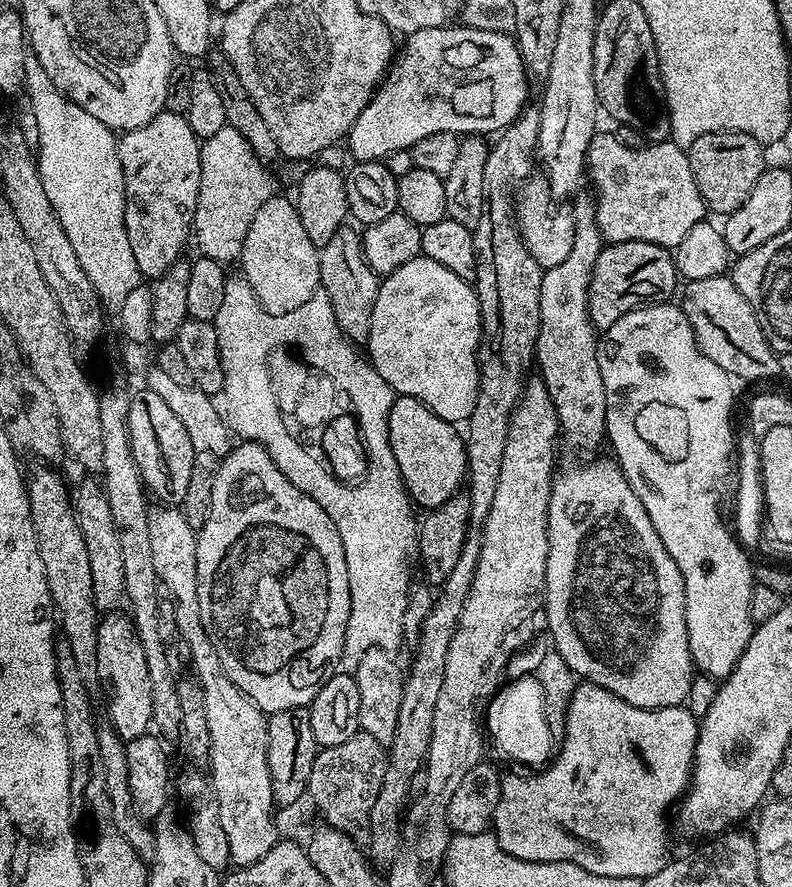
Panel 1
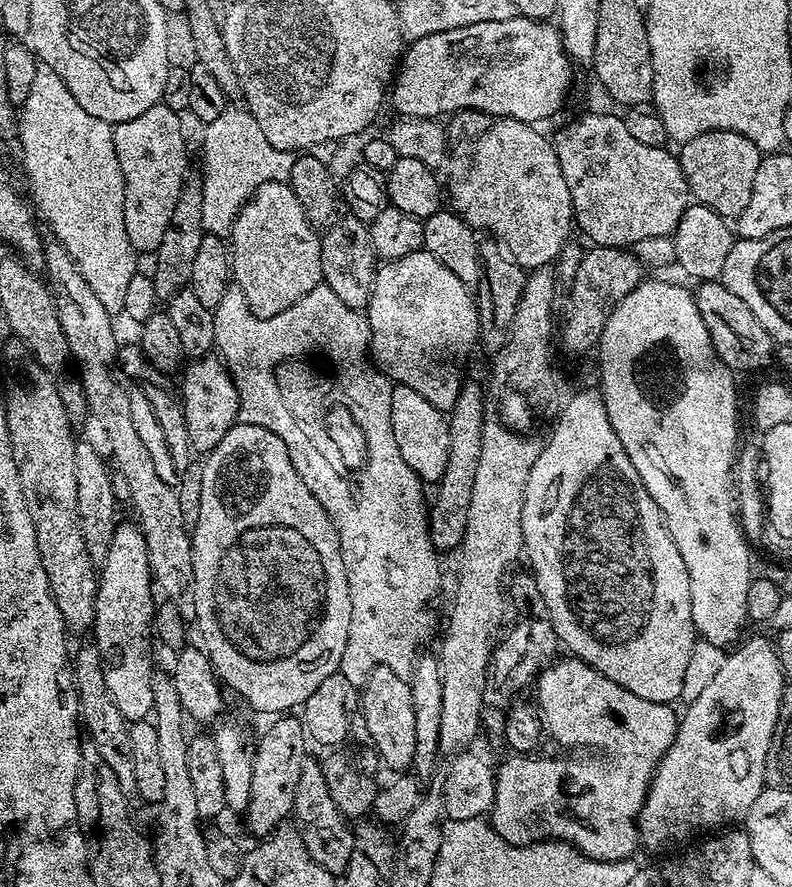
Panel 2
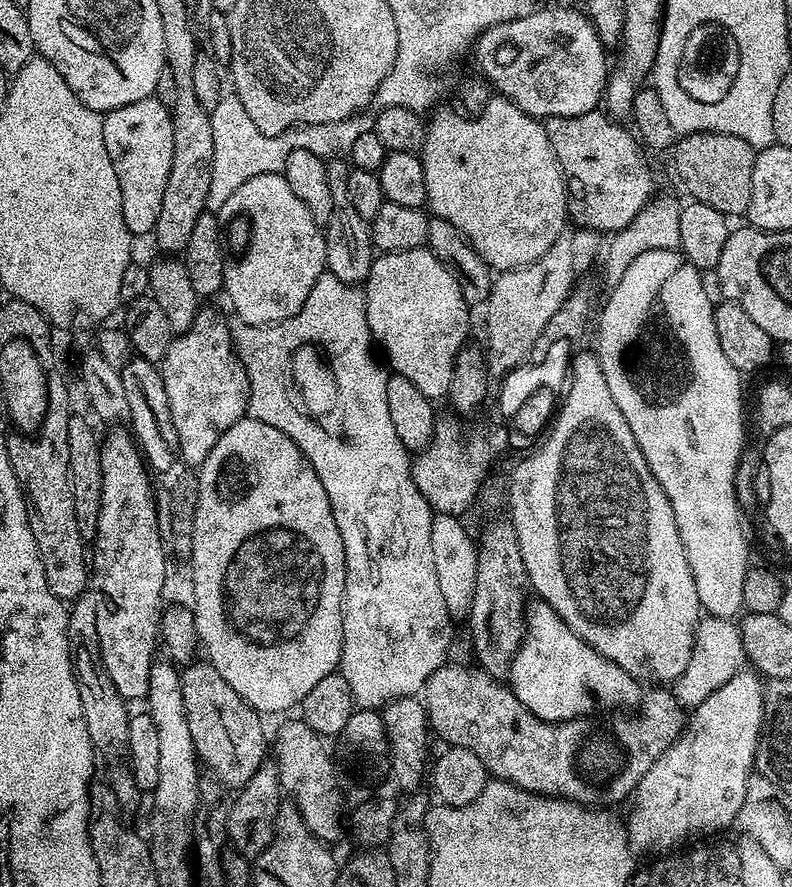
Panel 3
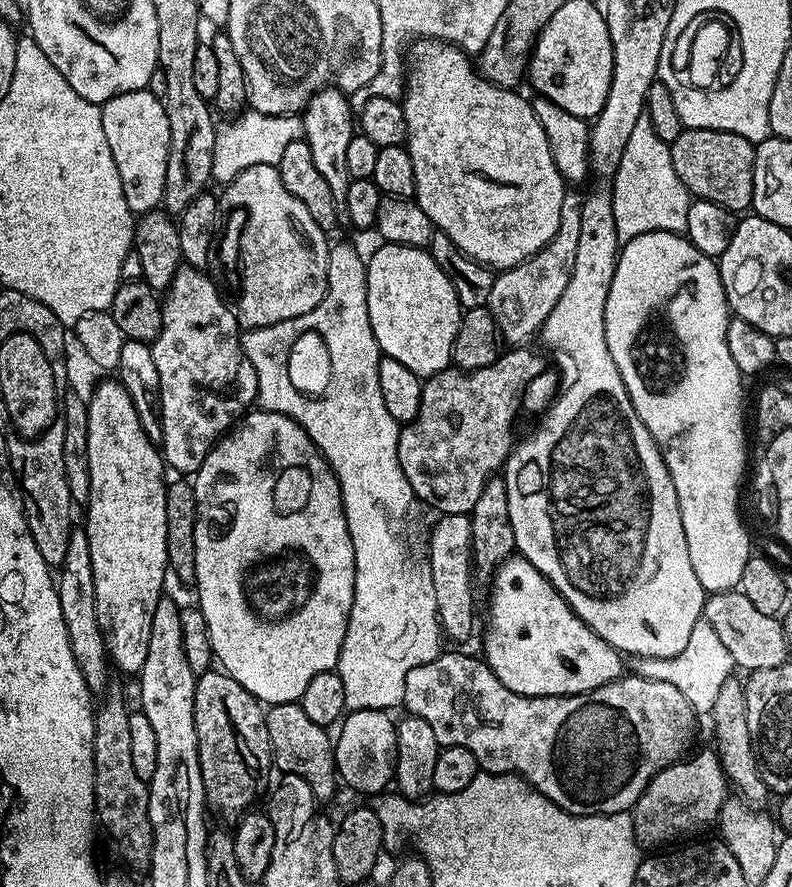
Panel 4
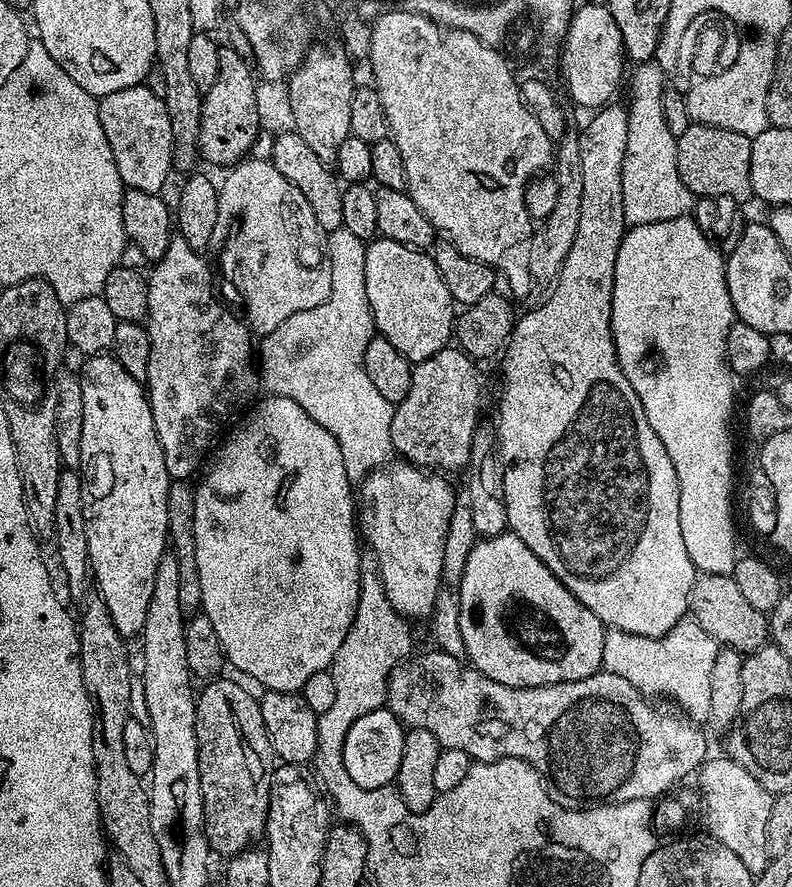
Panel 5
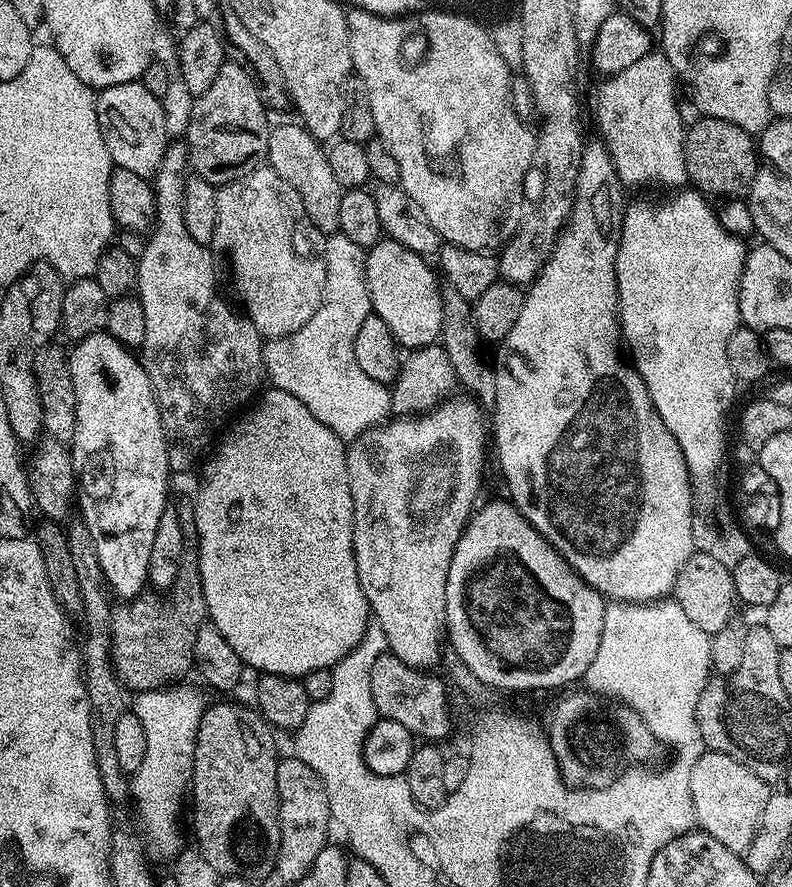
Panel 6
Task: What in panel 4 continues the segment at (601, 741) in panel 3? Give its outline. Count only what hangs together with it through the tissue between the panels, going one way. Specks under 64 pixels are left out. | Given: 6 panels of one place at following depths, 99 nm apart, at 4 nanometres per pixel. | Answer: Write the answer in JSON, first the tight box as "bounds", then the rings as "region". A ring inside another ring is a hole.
{"bounds":[403,652,698,816],"region":[[[444,652],[425,664],[416,663],[406,674],[403,707],[430,722],[441,748],[462,746],[470,750],[483,771],[515,774],[575,816],[609,816],[635,808],[650,781],[689,751],[698,720],[682,690],[670,682],[625,674],[586,694],[523,696],[502,686],[483,659],[475,660],[464,652]]]}

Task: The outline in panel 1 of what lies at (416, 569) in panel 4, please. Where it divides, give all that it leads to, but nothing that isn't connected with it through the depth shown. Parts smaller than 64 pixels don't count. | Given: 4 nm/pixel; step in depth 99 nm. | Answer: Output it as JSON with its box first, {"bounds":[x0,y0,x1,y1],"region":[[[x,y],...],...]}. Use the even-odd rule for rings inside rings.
{"bounds":[214,275,418,670],"region":[[[229,275],[224,282],[222,306],[214,323],[224,375],[222,415],[229,433],[233,437],[240,436],[236,438],[241,441],[261,444],[270,458],[274,458],[274,466],[278,466],[278,470],[282,470],[282,474],[286,474],[286,478],[290,478],[302,494],[314,498],[314,502],[330,514],[330,522],[338,526],[342,550],[346,550],[346,570],[350,582],[350,618],[346,626],[342,664],[345,669],[355,670],[366,650],[396,650],[396,647],[401,647],[403,611],[406,610],[410,583],[408,551],[411,548],[413,551],[418,540],[418,520],[412,517],[414,505],[404,488],[398,462],[394,462],[394,450],[390,450],[388,419],[394,399],[392,387],[361,353],[361,357],[356,353],[357,345],[338,326],[334,306],[330,306],[330,298],[322,290],[316,291],[310,302],[298,306],[298,310],[275,316],[265,312],[244,275]],[[288,340],[296,340],[308,360],[332,374],[342,388],[354,396],[264,396],[264,374],[258,374],[258,364],[262,364],[266,348]],[[312,460],[372,460],[372,480],[368,480],[364,488],[340,488],[340,484],[332,484],[332,480],[324,476],[324,468],[320,468],[320,464],[312,464]]]}

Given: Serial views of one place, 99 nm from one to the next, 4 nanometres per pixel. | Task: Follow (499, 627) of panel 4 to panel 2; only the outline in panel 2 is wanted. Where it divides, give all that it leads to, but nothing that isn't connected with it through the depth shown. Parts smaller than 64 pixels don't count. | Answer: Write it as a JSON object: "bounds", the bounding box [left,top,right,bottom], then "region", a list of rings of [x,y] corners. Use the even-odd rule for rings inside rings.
{"bounds":[490,655,678,860],"region":[[[565,655],[565,660],[549,663],[541,671],[534,681],[536,696],[540,699],[538,705],[538,715],[546,729],[547,735],[552,735],[560,744],[565,744],[568,748],[589,748],[592,752],[601,752],[604,756],[592,756],[589,760],[530,760],[534,758],[512,758],[516,760],[504,760],[498,764],[496,772],[496,797],[492,803],[490,813],[490,823],[492,829],[500,835],[502,839],[511,844],[539,844],[541,840],[562,840],[566,844],[574,845],[579,852],[585,852],[590,858],[595,860],[627,860],[633,855],[632,851],[640,844],[640,830],[638,821],[640,811],[644,805],[644,799],[648,793],[648,787],[652,781],[652,776],[656,773],[656,767],[660,764],[660,759],[670,750],[670,746],[676,737],[676,725],[678,723],[678,712],[672,704],[659,704],[658,702],[646,702],[646,698],[638,698],[638,694],[630,694],[618,682],[610,682],[606,674],[594,670],[586,662],[582,662],[576,656]]]}

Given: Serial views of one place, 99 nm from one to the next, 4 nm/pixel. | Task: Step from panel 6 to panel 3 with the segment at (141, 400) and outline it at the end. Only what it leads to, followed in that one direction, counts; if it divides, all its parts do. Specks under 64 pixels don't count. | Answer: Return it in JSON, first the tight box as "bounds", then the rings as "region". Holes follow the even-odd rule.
{"bounds":[90,430,168,702],"region":[[[112,430],[107,437],[103,437],[100,446],[100,458],[102,460],[102,506],[98,510],[98,530],[96,531],[95,540],[90,544],[90,588],[91,595],[96,603],[98,610],[98,642],[102,650],[102,666],[106,666],[106,674],[110,674],[110,682],[114,682],[114,690],[118,690],[118,694],[122,694],[125,702],[133,702],[132,700],[143,701],[148,694],[150,686],[150,670],[154,661],[157,659],[156,648],[158,652],[158,637],[160,634],[160,614],[162,611],[162,603],[160,599],[164,596],[164,579],[168,576],[168,560],[164,557],[164,548],[166,552],[166,540],[160,531],[160,523],[156,517],[157,499],[152,498],[152,484],[148,481],[149,469],[146,467],[145,459],[141,455],[141,449],[137,442],[127,431],[116,432],[120,430]]]}

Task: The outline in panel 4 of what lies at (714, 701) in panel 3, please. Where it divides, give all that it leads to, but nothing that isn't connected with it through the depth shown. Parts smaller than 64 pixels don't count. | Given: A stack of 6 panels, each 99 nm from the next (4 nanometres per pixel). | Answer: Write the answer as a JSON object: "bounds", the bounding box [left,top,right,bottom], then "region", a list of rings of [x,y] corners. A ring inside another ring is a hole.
{"bounds":[631,750,730,850],"region":[[[712,750],[691,756],[664,768],[650,781],[638,798],[636,807],[631,809],[636,843],[645,849],[660,850],[677,842],[691,841],[699,837],[696,836],[699,832],[706,831],[711,824],[713,827],[720,819],[724,801],[730,796],[728,777],[724,775],[720,757]]]}

